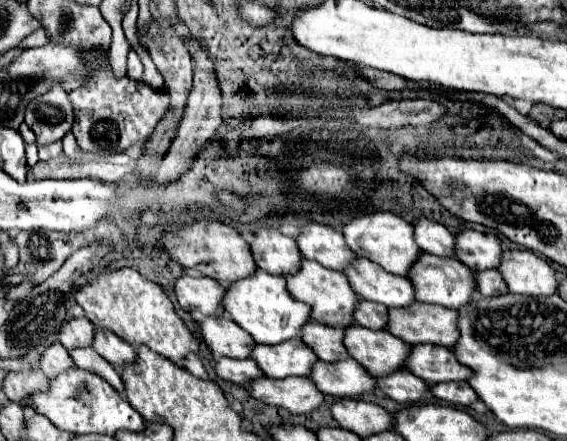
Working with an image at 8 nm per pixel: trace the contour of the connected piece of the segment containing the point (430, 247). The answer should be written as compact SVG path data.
M416 219L412 227L414 227L416 245L420 245L422 251L440 257L454 255L454 235L444 225L430 219Z

